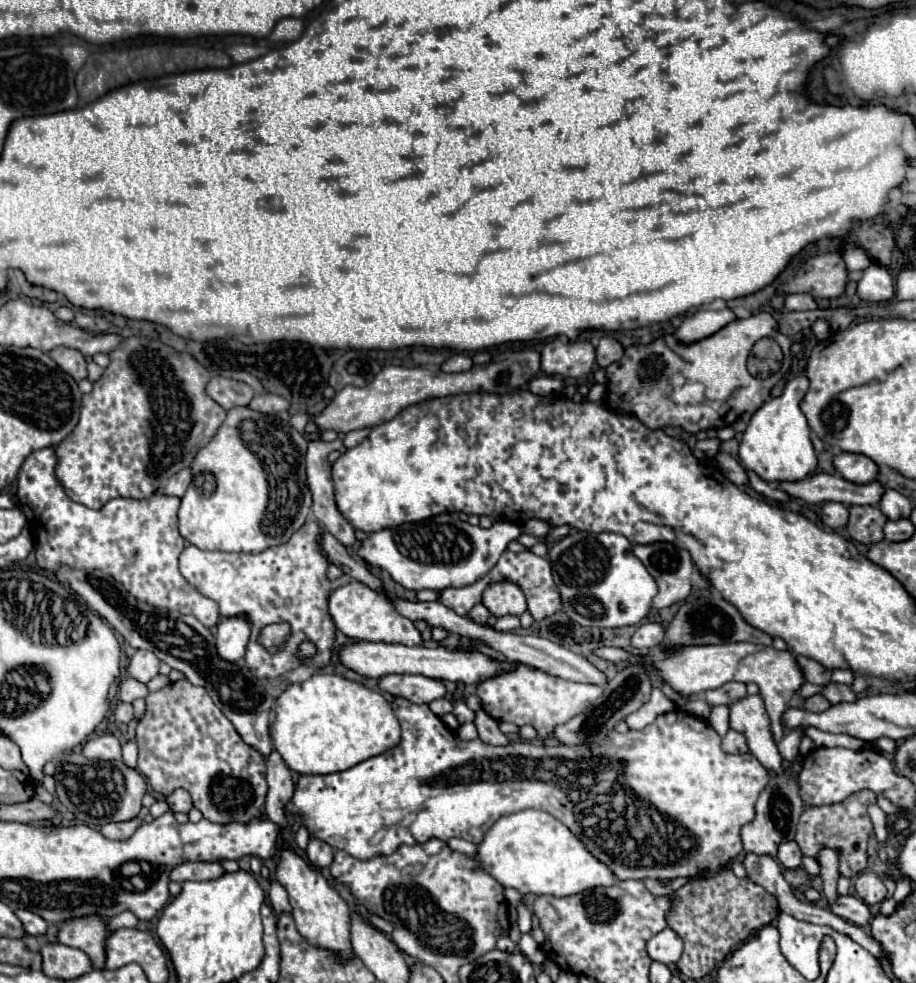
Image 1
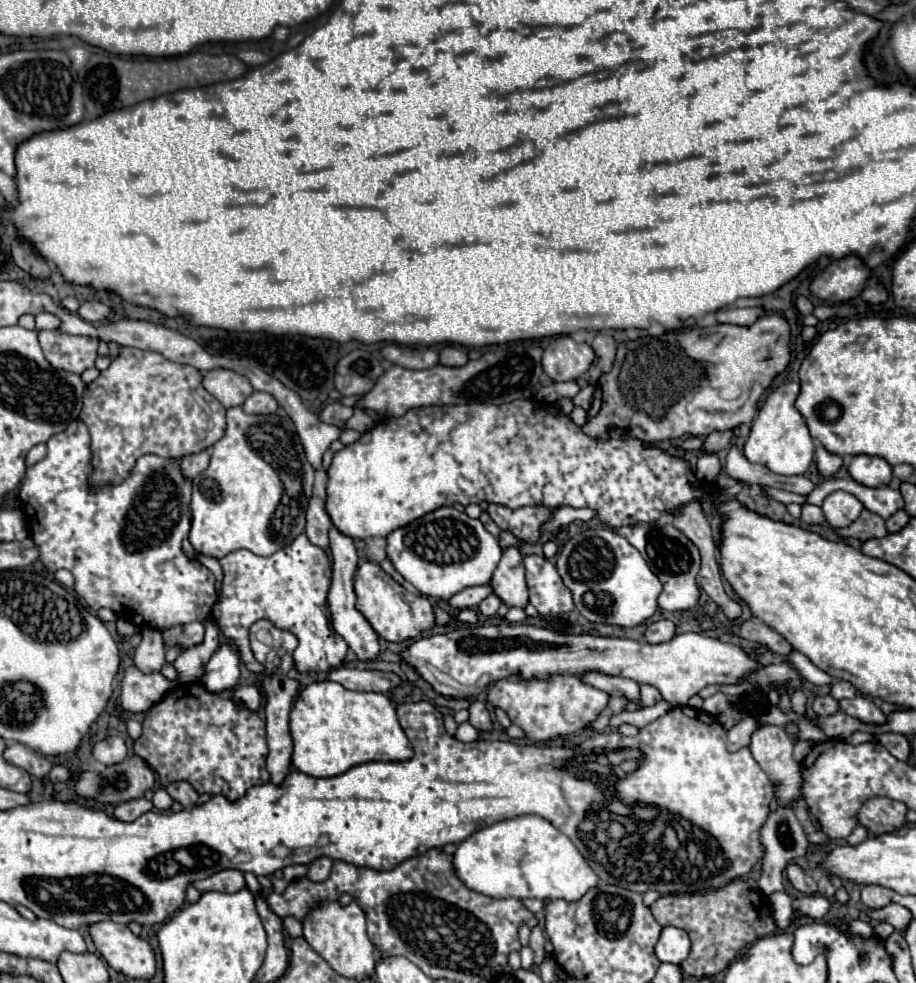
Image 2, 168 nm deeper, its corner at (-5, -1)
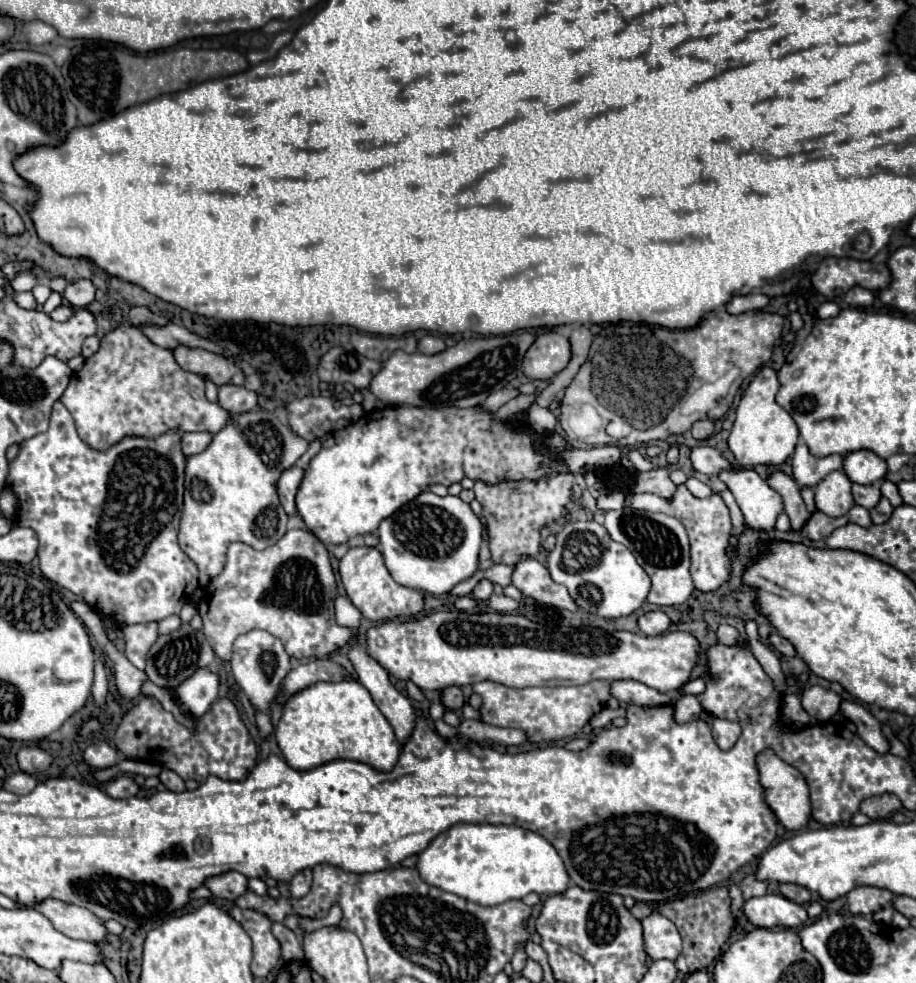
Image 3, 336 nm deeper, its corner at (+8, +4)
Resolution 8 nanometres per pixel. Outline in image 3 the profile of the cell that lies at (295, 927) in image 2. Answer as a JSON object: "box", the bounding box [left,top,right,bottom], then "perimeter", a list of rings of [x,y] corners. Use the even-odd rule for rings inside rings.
{"box":[273,922,303,964],"perimeter":[[[281,922],[273,924],[273,936],[281,942],[283,948],[283,962],[291,964],[291,962],[301,962],[303,960],[303,948],[295,936],[293,930],[289,930],[287,926],[283,926]]]}

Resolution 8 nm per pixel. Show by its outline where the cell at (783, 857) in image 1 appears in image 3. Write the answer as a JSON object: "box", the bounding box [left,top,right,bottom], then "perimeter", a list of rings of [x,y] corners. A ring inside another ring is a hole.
{"box":[779,884,811,906],"perimeter":[[[779,884],[779,892],[785,898],[789,898],[789,900],[793,900],[797,904],[803,904],[803,906],[811,902],[811,892],[807,888],[803,888],[803,886],[797,886],[797,884]]]}

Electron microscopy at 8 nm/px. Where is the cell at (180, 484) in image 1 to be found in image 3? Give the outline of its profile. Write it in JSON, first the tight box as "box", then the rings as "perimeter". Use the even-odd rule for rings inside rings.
{"box":[181,432,213,456],"perimeter":[[[185,432],[181,438],[183,454],[193,456],[193,454],[203,452],[211,444],[211,438],[213,438],[211,432]]]}

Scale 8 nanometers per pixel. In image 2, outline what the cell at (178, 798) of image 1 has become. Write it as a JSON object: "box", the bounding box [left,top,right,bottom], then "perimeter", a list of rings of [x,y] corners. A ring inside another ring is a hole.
{"box":[166,781,198,809],"perimeter":[[[178,781],[178,783],[170,783],[166,787],[168,795],[178,801],[184,809],[192,809],[198,803],[198,793],[186,783],[186,781]]]}

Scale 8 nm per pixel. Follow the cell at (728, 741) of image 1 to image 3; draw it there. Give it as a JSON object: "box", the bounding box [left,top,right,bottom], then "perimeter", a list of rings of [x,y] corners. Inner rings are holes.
{"box":[711,718,741,750],"perimeter":[[[715,718],[711,724],[711,732],[713,732],[717,746],[721,750],[729,750],[729,748],[733,748],[737,738],[741,736],[741,726],[737,722],[731,722],[731,720]]]}

